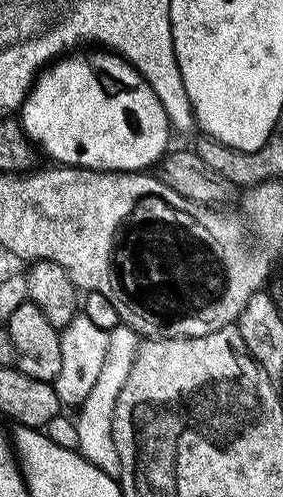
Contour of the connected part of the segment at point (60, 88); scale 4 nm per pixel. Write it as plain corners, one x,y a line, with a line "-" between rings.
82,51
77,55
67,55
55,61
49,69
45,70
45,72
35,80
34,88
31,89
30,93
26,96
26,102
22,104
20,110
20,124
23,133
26,135
26,140
41,150
41,152
43,149
43,151
54,160
51,162
71,169
91,169
96,173
145,174
147,171
153,170
150,168
152,168
153,165
155,168
171,148
170,137
172,138
172,130
170,120
168,119
168,111
164,111
164,105
160,103
160,99
152,91
150,84
148,84
124,58
118,57
115,53
109,51

